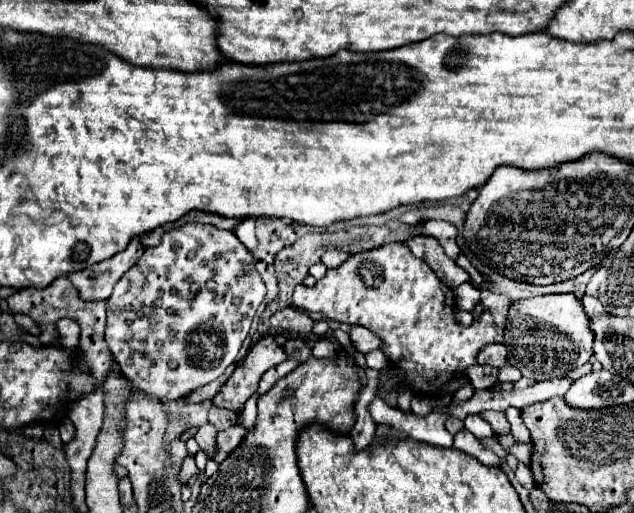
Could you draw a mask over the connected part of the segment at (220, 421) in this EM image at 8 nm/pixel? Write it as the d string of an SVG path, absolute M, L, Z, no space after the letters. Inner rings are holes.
M211 407L209 411L209 423L215 425L219 431L231 427L233 423L237 423L237 413L233 413L231 409L219 409L219 407Z

